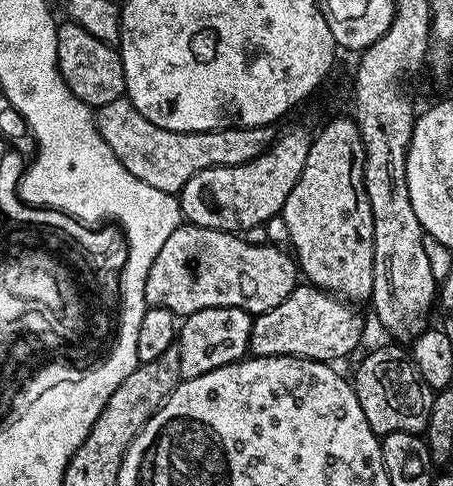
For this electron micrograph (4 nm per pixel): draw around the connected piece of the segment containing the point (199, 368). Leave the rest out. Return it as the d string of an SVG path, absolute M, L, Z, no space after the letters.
M208 306L188 315L180 323L176 346L179 348L179 368L182 379L203 376L215 368L239 362L249 354L249 337L254 315L234 306Z

